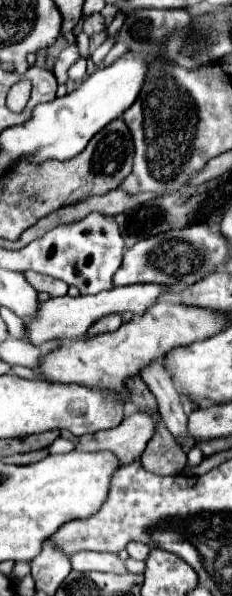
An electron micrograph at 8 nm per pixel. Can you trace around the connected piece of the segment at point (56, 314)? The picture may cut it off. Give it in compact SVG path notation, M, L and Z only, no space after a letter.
M139 283L139 285L127 285L127 287L113 287L109 291L101 291L97 295L79 295L79 297L53 297L45 303L41 303L37 315L33 319L27 321L27 331L29 331L29 341L37 347L41 347L47 341L53 339L67 339L67 341L75 341L85 337L87 329L99 321L105 315L113 315L113 313L125 313L131 311L133 315L143 315L147 313L147 309L169 291L169 287L163 285L151 285L151 283Z

